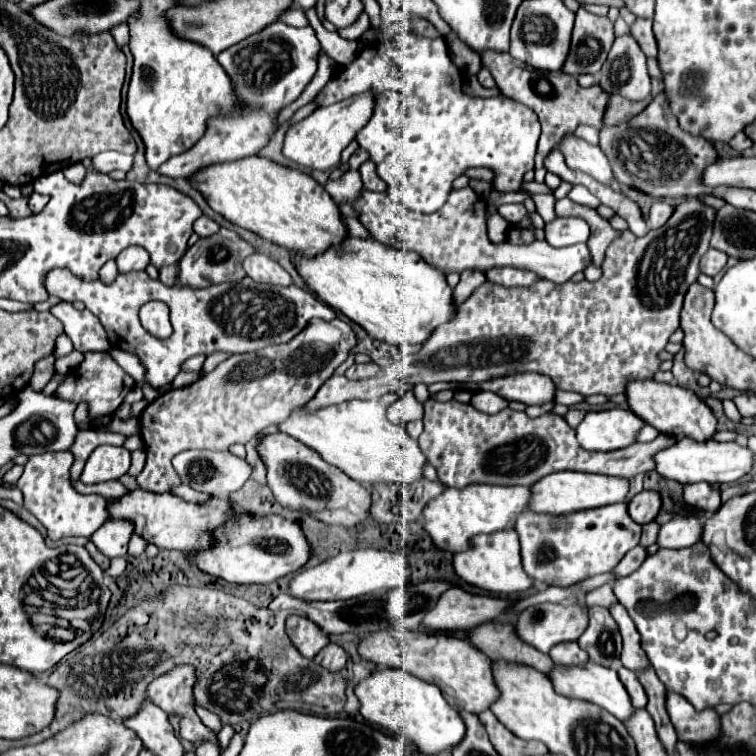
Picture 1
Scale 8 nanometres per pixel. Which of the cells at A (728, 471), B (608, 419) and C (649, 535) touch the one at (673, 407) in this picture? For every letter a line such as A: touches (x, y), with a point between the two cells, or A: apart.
A: touches (696, 439)
B: touches (637, 415)
C: apart

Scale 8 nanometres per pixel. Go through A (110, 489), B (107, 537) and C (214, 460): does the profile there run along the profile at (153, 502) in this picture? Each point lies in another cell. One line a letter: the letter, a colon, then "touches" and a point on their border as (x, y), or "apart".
A: touches (117, 496)
B: touches (124, 519)
C: touches (219, 496)

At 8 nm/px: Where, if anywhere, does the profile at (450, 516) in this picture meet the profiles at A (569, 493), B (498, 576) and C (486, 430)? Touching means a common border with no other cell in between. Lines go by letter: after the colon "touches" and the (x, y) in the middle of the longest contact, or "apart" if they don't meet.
A: touches (529, 497)
B: touches (481, 533)
C: touches (487, 483)

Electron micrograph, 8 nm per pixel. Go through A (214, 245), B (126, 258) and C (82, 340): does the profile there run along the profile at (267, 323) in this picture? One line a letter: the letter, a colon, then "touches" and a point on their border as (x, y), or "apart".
A: touches (211, 284)
B: touches (131, 271)
C: touches (101, 325)

